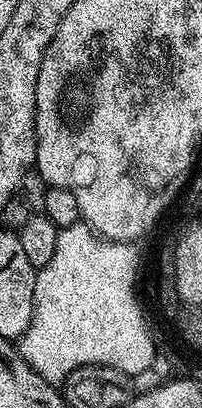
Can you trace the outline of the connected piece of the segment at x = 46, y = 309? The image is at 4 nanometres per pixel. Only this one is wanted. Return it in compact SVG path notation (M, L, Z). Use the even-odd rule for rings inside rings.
M85 222L59 231L56 254L52 254L52 262L37 269L32 322L20 337L22 357L27 360L32 370L36 370L38 376L51 382L62 382L72 374L72 370L89 364L99 364L135 378L141 372L155 367L153 354L156 344L147 339L139 309L131 295L134 253L123 248L123 245L124 240L107 240Z

